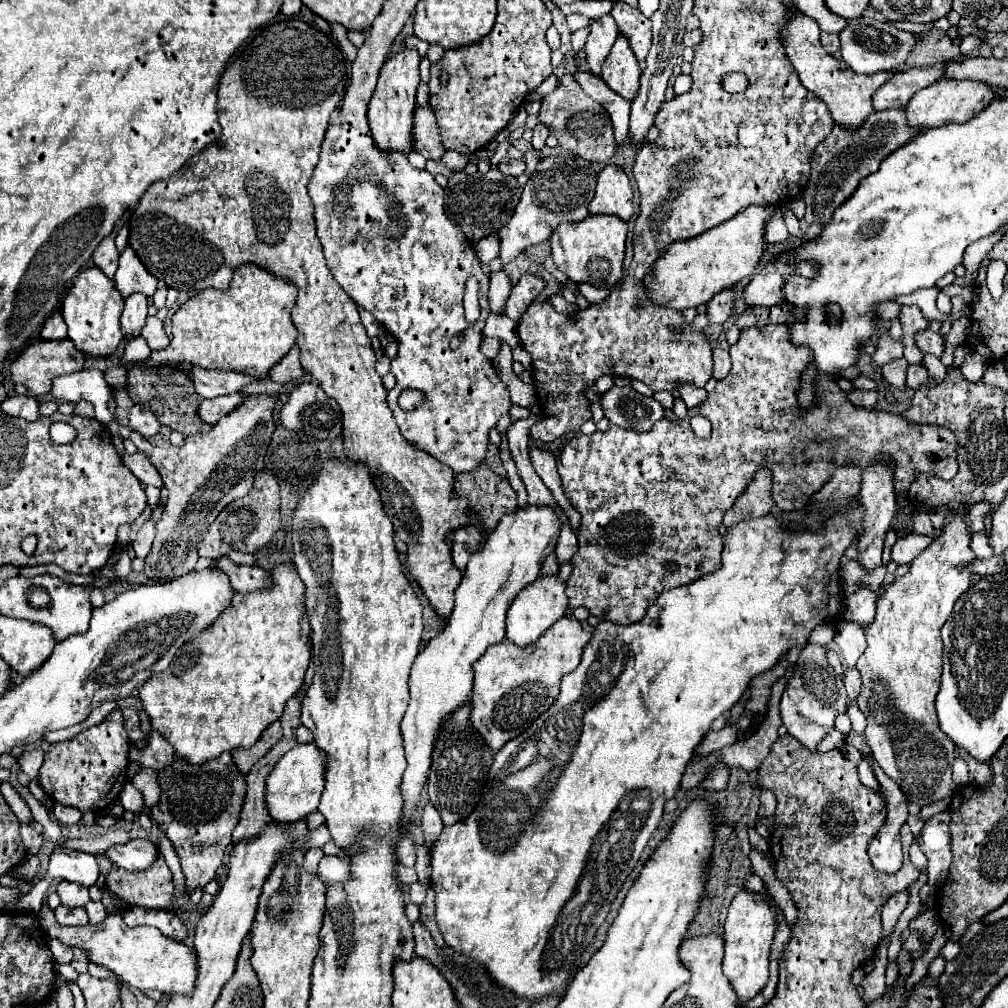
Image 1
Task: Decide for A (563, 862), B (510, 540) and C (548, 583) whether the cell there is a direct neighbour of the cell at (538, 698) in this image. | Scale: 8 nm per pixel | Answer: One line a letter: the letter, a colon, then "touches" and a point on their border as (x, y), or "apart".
A: touches (556, 697)
B: touches (476, 661)
C: touches (536, 639)

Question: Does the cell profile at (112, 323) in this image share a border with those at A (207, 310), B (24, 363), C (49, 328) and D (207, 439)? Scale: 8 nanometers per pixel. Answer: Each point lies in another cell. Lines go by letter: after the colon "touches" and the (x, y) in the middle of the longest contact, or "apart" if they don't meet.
A: apart
B: touches (76, 347)
C: touches (64, 322)
D: apart

